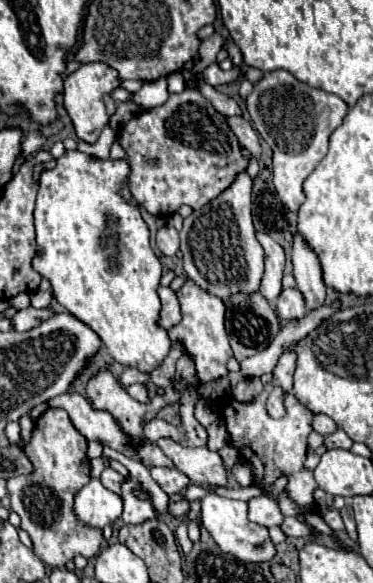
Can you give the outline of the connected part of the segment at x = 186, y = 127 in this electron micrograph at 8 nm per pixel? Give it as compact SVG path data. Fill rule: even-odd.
M196 89L172 93L164 105L132 117L120 129L118 139L132 165L130 193L152 215L172 215L180 205L200 209L228 189L234 177L248 167L248 159L242 155L238 137L226 125L226 117ZM152 157L158 159L158 165L148 163Z

